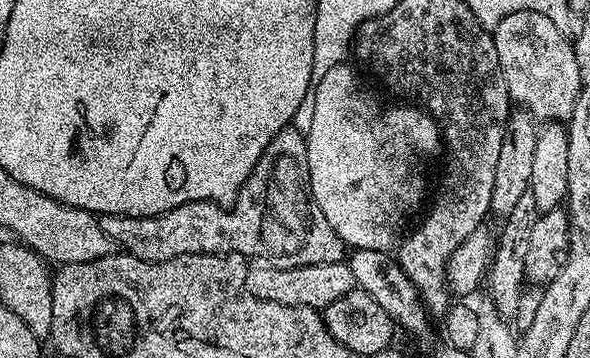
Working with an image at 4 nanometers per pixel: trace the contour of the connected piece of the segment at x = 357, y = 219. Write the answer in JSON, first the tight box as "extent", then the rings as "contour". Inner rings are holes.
{"extent":[306,65,442,251],"contour":[[[348,65],[330,68],[314,86],[314,108],[309,117],[312,119],[306,129],[312,198],[345,247],[391,251],[401,241],[400,225],[424,202],[424,170],[420,165],[424,158],[441,149],[442,130],[427,109],[419,105],[379,106],[372,102],[371,96],[360,87],[357,67]]]}

